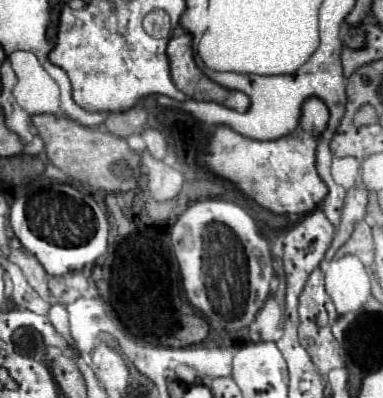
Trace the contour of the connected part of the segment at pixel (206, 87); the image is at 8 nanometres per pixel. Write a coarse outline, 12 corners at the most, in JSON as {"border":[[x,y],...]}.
{"border":[[190,34],[170,38],[172,82],[188,98],[248,110],[244,92],[208,80],[192,56]]}

